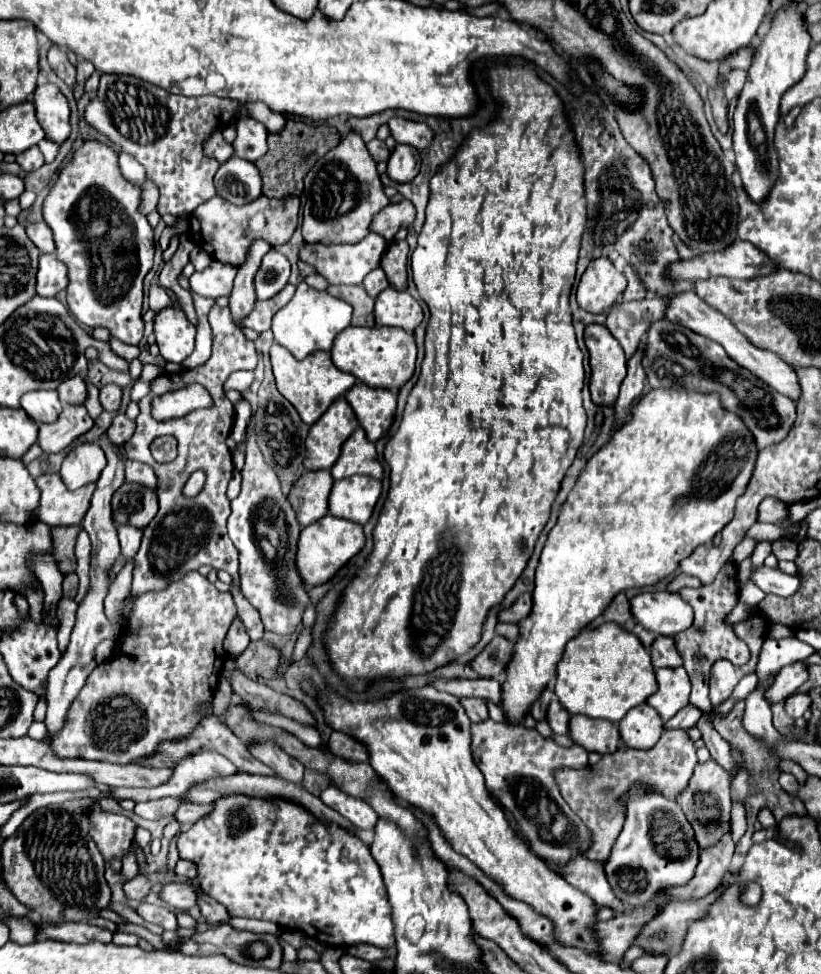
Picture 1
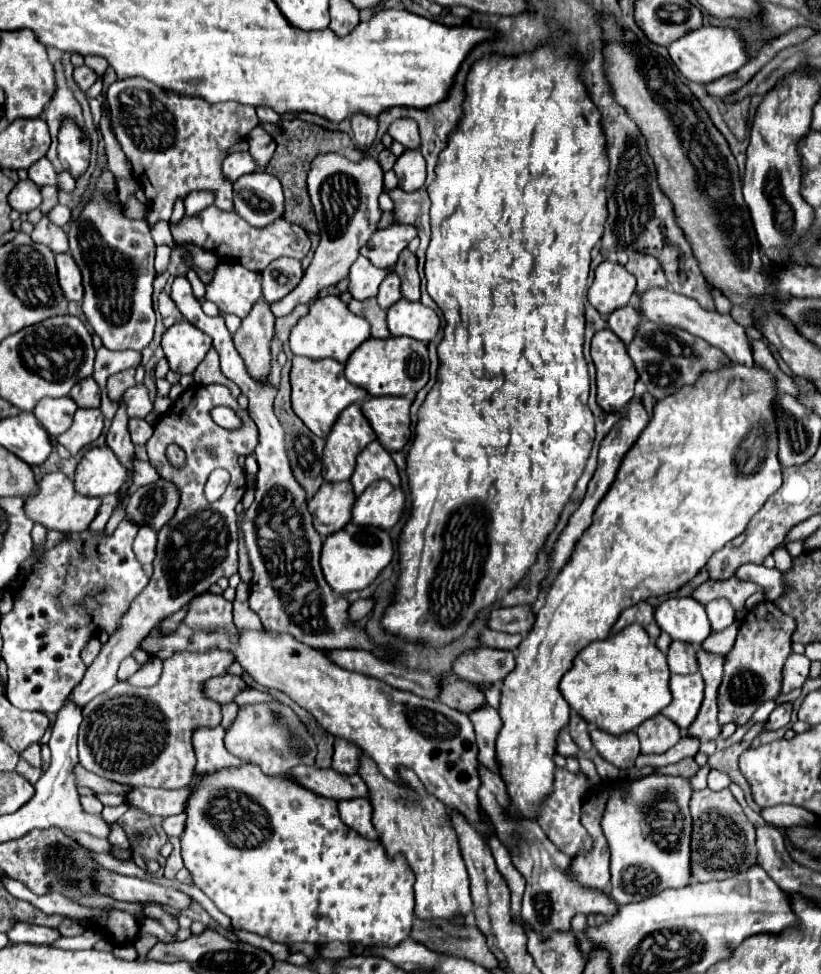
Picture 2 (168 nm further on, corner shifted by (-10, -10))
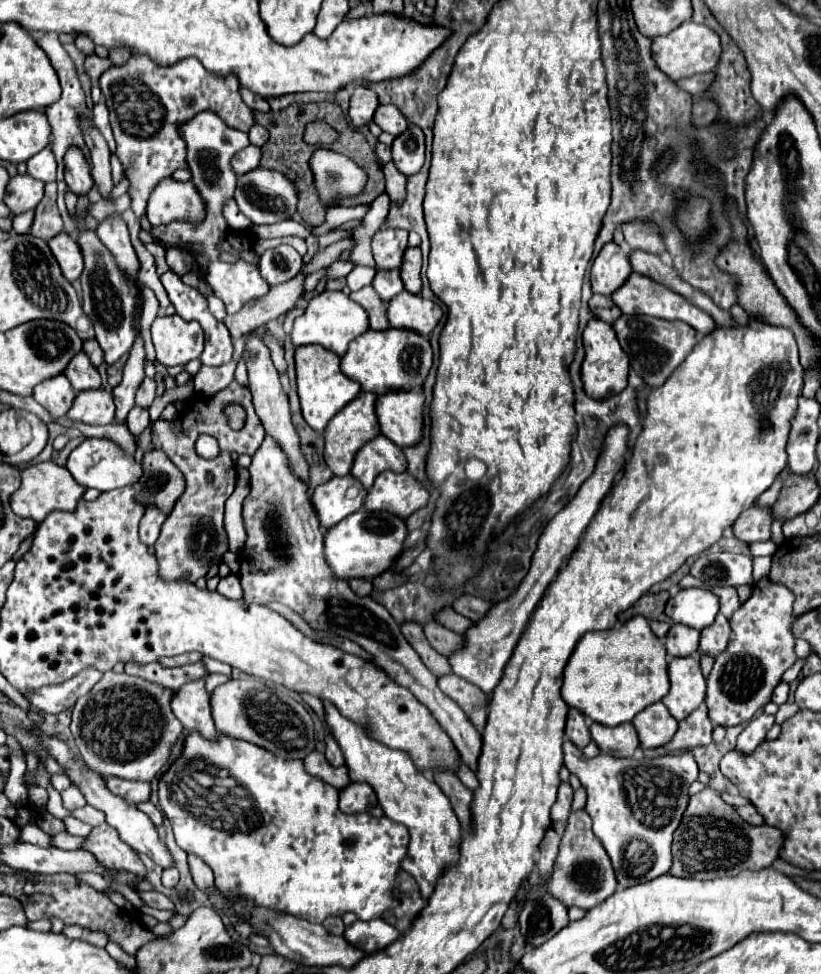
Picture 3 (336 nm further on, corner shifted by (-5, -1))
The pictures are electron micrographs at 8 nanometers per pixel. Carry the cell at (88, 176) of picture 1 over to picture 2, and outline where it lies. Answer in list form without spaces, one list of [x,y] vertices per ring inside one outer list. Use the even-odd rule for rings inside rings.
[[[106,170],[98,180],[98,190],[94,194],[94,202],[90,202],[80,220],[70,222],[68,238],[70,238],[70,254],[76,260],[82,276],[84,276],[84,302],[82,310],[86,314],[88,324],[92,330],[102,338],[108,350],[144,350],[154,334],[154,310],[152,310],[152,282],[154,282],[154,240],[150,236],[148,224],[144,220],[128,220],[118,204],[104,204],[104,188],[112,188],[116,194],[116,178],[110,170]]]

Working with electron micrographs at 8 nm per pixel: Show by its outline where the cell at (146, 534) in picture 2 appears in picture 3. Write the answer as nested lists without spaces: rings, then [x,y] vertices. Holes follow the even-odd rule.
[[[147,507],[145,509],[145,515],[143,515],[141,523],[139,523],[139,539],[147,547],[153,547],[153,543],[157,541],[163,521],[165,521],[165,515],[157,507]]]

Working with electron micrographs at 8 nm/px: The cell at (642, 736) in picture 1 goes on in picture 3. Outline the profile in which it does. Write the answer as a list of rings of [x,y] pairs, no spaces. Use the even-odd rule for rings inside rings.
[[[653,703],[647,709],[643,709],[641,713],[637,713],[633,719],[633,725],[637,729],[639,743],[643,749],[667,745],[677,731],[677,721],[663,703]]]

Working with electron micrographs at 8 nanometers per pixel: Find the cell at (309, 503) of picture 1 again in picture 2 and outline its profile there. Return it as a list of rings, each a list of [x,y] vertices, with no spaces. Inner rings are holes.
[[[324,482],[320,492],[308,502],[314,518],[314,528],[322,538],[342,530],[352,520],[356,494],[350,482]]]

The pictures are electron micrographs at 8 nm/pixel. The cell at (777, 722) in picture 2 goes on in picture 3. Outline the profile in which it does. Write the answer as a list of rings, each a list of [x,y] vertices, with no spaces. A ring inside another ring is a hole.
[[[761,713],[757,715],[751,723],[747,723],[747,727],[741,731],[739,739],[737,739],[737,749],[743,753],[751,753],[767,735],[767,731],[771,729],[771,725],[775,723],[775,715],[767,715]]]

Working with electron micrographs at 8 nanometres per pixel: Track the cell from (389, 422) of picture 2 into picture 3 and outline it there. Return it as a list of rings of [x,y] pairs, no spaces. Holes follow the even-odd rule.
[[[389,391],[375,401],[381,433],[397,447],[411,447],[421,439],[423,393]]]

